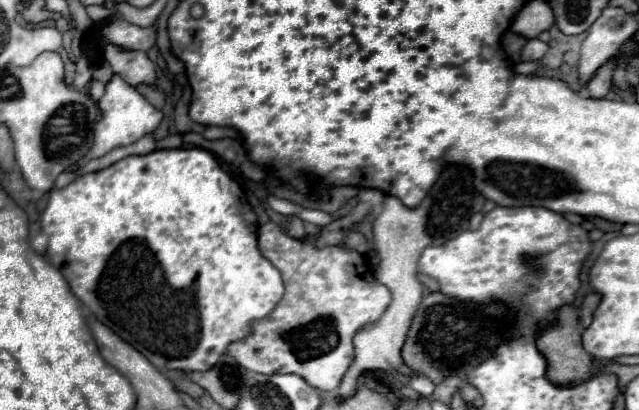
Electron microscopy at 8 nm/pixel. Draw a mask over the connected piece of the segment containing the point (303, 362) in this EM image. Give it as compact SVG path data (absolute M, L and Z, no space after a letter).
M276 223L260 225L258 243L262 255L282 271L286 293L276 311L252 327L248 339L228 347L228 355L254 373L296 373L320 391L336 389L354 363L354 335L382 317L390 303L390 291L376 283L360 253L342 247L316 249L314 243L288 237Z

